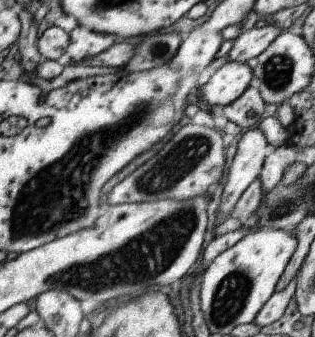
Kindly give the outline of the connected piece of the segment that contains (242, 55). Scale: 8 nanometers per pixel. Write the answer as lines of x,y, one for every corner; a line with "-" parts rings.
263,23
259,28
241,32
232,43
230,50
225,54
226,60
244,62
256,58
281,33
282,28
274,23

